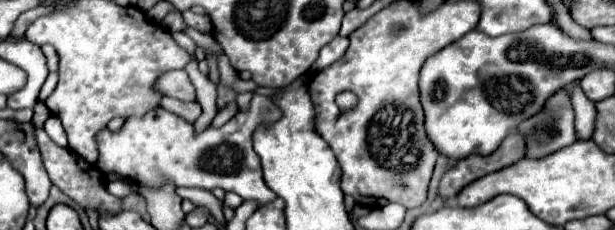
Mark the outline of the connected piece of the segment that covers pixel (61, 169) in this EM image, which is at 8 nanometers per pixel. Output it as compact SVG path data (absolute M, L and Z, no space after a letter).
M33 126L33 134L35 134L35 140L37 140L37 146L39 146L39 152L41 152L41 158L43 158L43 164L47 168L47 174L51 178L51 182L63 192L67 194L73 202L77 202L81 208L93 208L97 214L117 214L121 212L121 198L113 196L107 192L107 182L103 180L105 174L91 162L85 162L77 152L69 150L69 148L61 148L57 146L47 134L43 128L37 128Z

